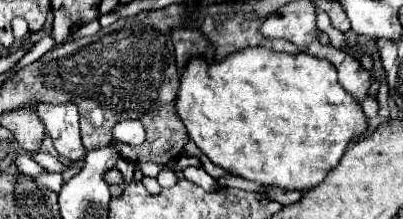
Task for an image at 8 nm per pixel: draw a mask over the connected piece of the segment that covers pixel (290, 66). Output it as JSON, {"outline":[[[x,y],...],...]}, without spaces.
{"outline":[[[244,48],[218,62],[192,58],[180,76],[174,110],[184,122],[190,140],[216,166],[260,184],[302,192],[318,186],[340,162],[346,144],[368,130],[362,108],[340,86],[332,62],[304,52],[286,54],[268,48]]]}

